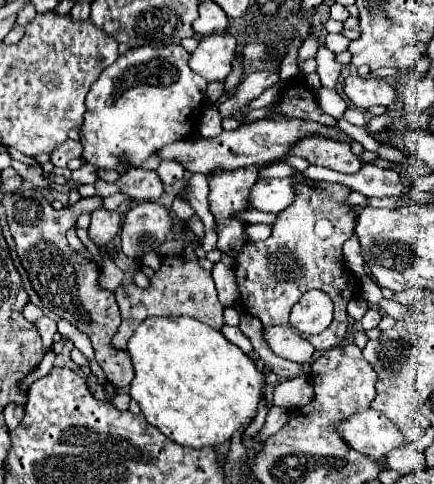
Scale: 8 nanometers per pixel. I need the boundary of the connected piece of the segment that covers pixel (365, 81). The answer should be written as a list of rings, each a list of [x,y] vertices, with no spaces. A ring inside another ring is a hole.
[[[348,76],[344,84],[344,92],[354,106],[364,108],[364,110],[372,106],[390,106],[398,98],[396,88],[382,78]]]

